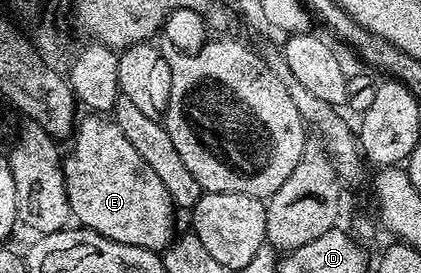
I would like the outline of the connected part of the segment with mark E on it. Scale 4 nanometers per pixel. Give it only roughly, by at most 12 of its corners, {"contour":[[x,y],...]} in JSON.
{"contour":[[82,115],[63,167],[72,219],[156,253],[173,199],[116,120]]}

